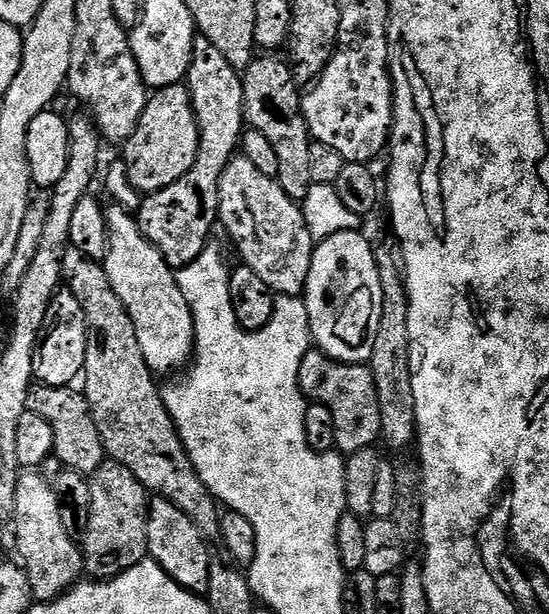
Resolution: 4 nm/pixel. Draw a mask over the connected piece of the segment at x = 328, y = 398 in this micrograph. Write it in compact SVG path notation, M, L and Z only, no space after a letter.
M310 348L303 356L303 364L299 364L299 384L301 385L301 393L305 395L306 399L322 402L331 408L332 415L335 416L336 449L342 455L348 456L363 448L373 446L381 438L379 396L375 388L375 376L368 365L359 362L336 362L334 358L329 358L321 350Z

